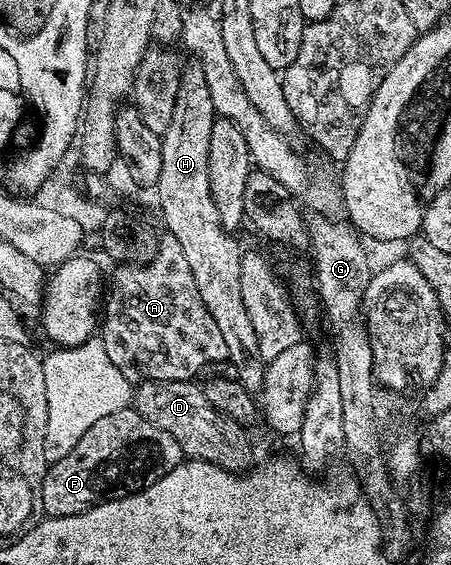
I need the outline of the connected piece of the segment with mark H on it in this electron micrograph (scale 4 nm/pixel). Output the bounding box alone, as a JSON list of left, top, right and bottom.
[157,61,265,392]

